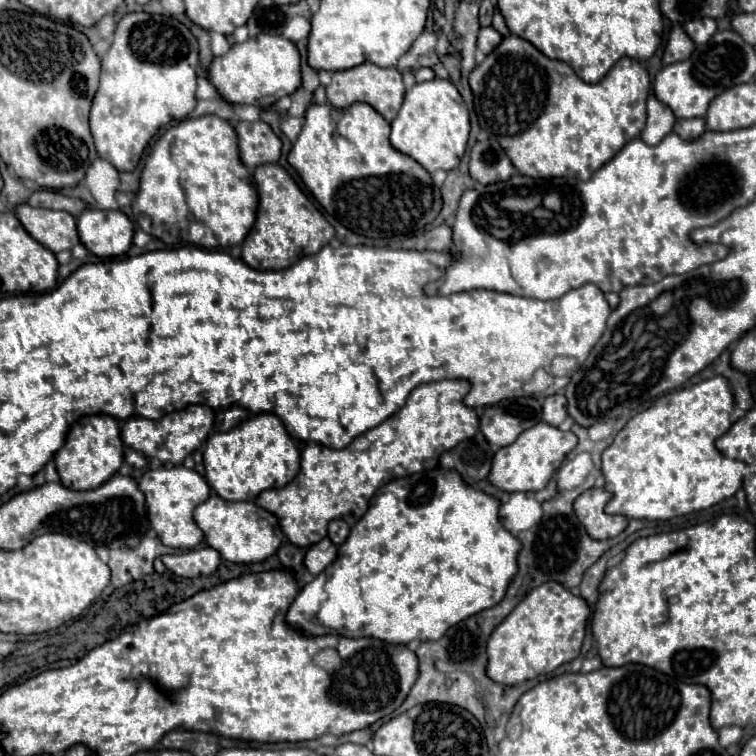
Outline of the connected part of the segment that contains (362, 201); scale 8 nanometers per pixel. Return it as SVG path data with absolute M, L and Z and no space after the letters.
M311 104L305 114L303 130L287 156L287 162L297 170L303 184L327 214L335 216L345 228L373 240L403 240L413 236L433 222L441 210L441 192L433 184L429 172L413 158L397 152L389 144L389 132L389 122L367 104L353 104L343 110L331 104Z

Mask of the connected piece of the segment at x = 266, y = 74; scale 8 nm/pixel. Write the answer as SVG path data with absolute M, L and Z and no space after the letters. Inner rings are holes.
M259 34L243 44L233 44L223 56L213 58L207 78L217 88L221 98L229 104L267 108L279 98L293 94L301 86L299 50L283 36Z

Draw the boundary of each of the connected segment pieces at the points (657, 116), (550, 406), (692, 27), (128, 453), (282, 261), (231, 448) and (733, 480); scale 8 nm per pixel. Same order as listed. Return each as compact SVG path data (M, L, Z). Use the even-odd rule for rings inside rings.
M653 94L647 98L647 122L645 130L641 132L641 140L647 144L659 144L675 124L675 116L671 114L669 106L663 106Z
M563 392L547 396L543 402L543 420L551 426L559 426L567 418L567 400Z
M701 18L685 24L685 32L691 36L695 44L705 44L715 34L715 30L717 30L717 24L711 18Z
M131 448L125 450L125 462L127 462L129 466L133 466L133 468L145 468L145 466L147 466L147 458L145 458L143 454L131 450Z
M279 164L257 166L253 172L253 182L259 196L257 218L241 244L241 260L247 266L255 270L283 270L299 258L319 252L335 236L333 226Z
M257 414L251 420L247 420L245 424L229 430L229 432L213 434L207 440L207 448L203 452L203 464L205 464L205 478L207 478L209 486L221 498L233 500L233 502L235 500L253 500L263 490L283 488L285 484L289 484L295 478L295 474L299 472L299 450L293 444L291 436L287 434L287 430L279 418L275 418L273 414Z
M715 376L715 378L709 378L709 380L703 380L695 386L687 386L687 388L681 388L681 390L675 390L675 392L669 392L665 396L661 396L651 408L639 412L637 416L633 416L627 426L615 436L613 444L601 454L601 472L605 476L605 492L611 494L611 500L607 502L605 506L605 512L607 514L621 514L625 518L635 518L635 520L671 520L675 516L685 516L685 514L691 514L691 512L697 512L697 510L705 510L705 508L711 508L713 504L719 504L721 500L725 498L731 498L743 484L743 474L745 474L745 464L743 462L735 462L735 460L729 460L725 458L721 452L717 452L715 448L715 440L719 436L723 436L729 426L731 426L731 412L735 408L735 398L733 398L733 392L729 388L729 382L723 378L723 376Z

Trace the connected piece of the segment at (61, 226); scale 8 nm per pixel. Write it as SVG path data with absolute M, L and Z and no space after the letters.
M19 204L15 216L21 220L23 228L51 252L71 250L79 244L75 218L67 212L55 212L45 208L33 208L29 204Z

